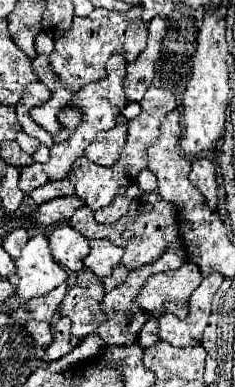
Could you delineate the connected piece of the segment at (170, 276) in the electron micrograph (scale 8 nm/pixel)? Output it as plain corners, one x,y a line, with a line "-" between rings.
183,263
183,267
173,269
173,271
165,271
159,277
151,275
143,283
143,287
141,287
139,295
133,299
133,303
137,307
141,307
143,311
153,313
167,299
171,299
171,301
187,301
191,297
191,293
199,287
201,279
203,277
195,269
195,265

